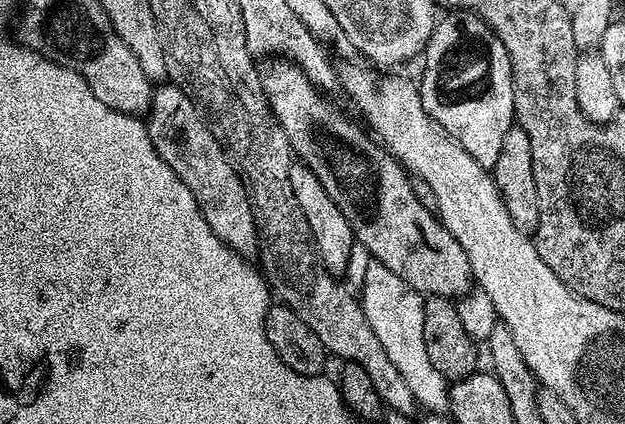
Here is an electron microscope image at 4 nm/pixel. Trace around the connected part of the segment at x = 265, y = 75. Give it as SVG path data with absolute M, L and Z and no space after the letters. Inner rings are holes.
M286 61L267 63L270 64L267 65L266 71L264 67L261 72L262 88L266 100L270 102L270 108L274 110L274 116L278 118L288 137L291 152L296 156L297 162L312 169L312 173L316 173L316 178L319 179L320 185L324 185L328 197L336 201L340 213L344 213L344 217L353 227L357 243L364 245L364 249L368 249L368 253L377 262L392 269L396 277L403 279L423 297L439 295L445 299L457 300L470 291L472 276L468 253L460 249L460 241L456 241L456 237L448 233L448 229L437 214L424 209L424 205L416 201L416 193L412 193L410 175L406 168L385 147L375 142L361 126L358 128L348 116L341 115L326 100L329 98L314 86L312 80L299 67Z

